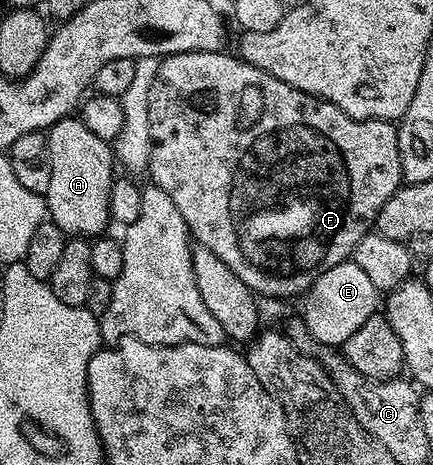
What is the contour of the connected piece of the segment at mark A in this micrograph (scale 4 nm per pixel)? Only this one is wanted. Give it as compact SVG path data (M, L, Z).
M69 116L49 126L50 188L46 195L47 217L65 235L93 239L110 226L110 188L114 181L114 150L103 142L79 117Z

